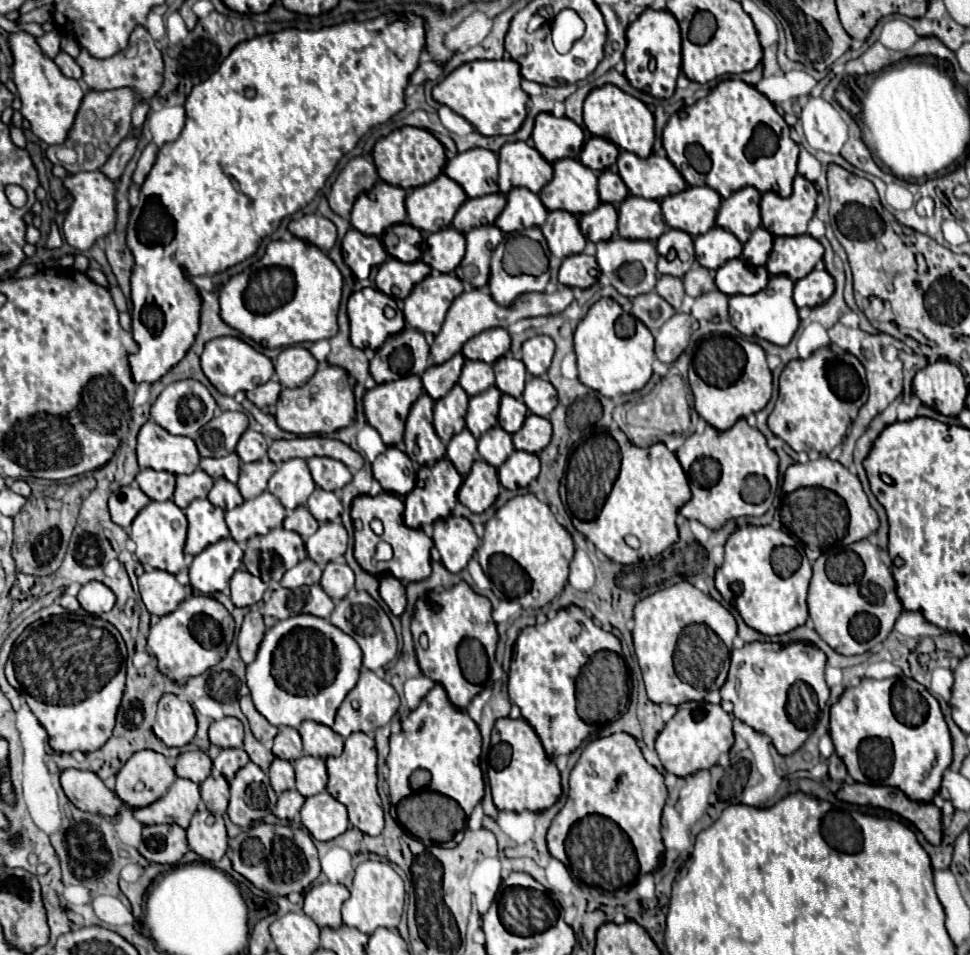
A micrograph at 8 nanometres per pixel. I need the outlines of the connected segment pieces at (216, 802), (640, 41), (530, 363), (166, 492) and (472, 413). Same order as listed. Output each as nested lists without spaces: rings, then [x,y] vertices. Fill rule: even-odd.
[[[212,773],[200,785],[202,801],[212,813],[226,813],[228,809],[228,783],[220,773]]]
[[[646,9],[634,23],[630,23],[630,27],[626,31],[626,39],[628,39],[628,47],[624,53],[624,61],[626,61],[624,75],[630,81],[630,85],[652,97],[670,99],[674,95],[676,79],[678,79],[680,67],[682,67],[680,27],[678,27],[678,21],[674,19],[674,15],[668,11]],[[650,59],[656,61],[654,71],[648,69]]]
[[[538,335],[522,345],[522,361],[530,377],[544,377],[554,357],[554,341],[548,335]]]
[[[142,469],[136,475],[136,481],[140,489],[154,501],[168,501],[174,493],[174,475],[168,471],[154,471],[154,469]]]
[[[490,387],[488,391],[470,399],[470,407],[466,413],[466,429],[476,439],[480,439],[488,429],[496,427],[500,399],[502,399],[502,393],[496,387]]]

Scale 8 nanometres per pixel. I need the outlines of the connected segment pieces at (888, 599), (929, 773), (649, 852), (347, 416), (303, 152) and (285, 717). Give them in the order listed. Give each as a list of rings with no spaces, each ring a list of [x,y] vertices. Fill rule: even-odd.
[[[868,539],[852,543],[850,549],[860,555],[864,561],[866,573],[860,583],[840,585],[832,583],[822,569],[822,561],[814,561],[812,581],[808,589],[808,609],[810,619],[814,621],[816,633],[840,655],[862,655],[870,651],[876,643],[882,643],[892,631],[896,619],[902,613],[900,599],[896,595],[896,583],[892,577],[892,569],[886,567],[880,559],[880,549],[872,545]]]
[[[896,677],[880,681],[862,679],[860,685],[848,687],[830,709],[830,737],[854,781],[898,787],[912,801],[928,803],[938,793],[942,775],[952,763],[952,737],[934,697],[928,701],[928,719],[922,725],[908,727],[900,723],[890,701],[896,681]]]
[[[614,733],[604,739],[596,739],[586,745],[576,767],[570,773],[570,791],[564,809],[556,815],[548,829],[548,851],[558,861],[568,861],[564,853],[564,841],[568,829],[586,817],[588,813],[600,813],[612,819],[630,837],[638,861],[640,875],[648,875],[658,869],[660,857],[664,853],[664,843],[660,835],[660,815],[666,803],[664,777],[646,763],[638,743],[628,733]]]
[[[326,367],[318,369],[312,379],[298,389],[284,387],[274,417],[280,425],[280,429],[294,433],[294,435],[328,435],[342,427],[348,427],[354,421],[356,403],[352,393],[352,387],[348,383],[348,373],[340,367]]]
[[[382,15],[378,19],[364,21],[364,23],[346,21],[342,25],[324,27],[320,31],[284,29],[284,31],[278,31],[278,33],[266,33],[262,37],[242,41],[240,45],[236,45],[236,49],[232,49],[232,53],[224,59],[224,63],[220,65],[220,69],[212,77],[208,77],[204,83],[200,83],[192,89],[192,93],[186,99],[186,105],[184,105],[186,107],[186,125],[184,125],[184,129],[182,129],[182,133],[176,141],[162,145],[162,149],[158,151],[156,163],[154,163],[152,171],[148,173],[144,185],[140,187],[140,203],[130,213],[130,225],[128,225],[130,229],[128,229],[126,241],[128,241],[128,247],[130,247],[134,261],[136,261],[134,269],[132,269],[132,303],[134,303],[132,335],[134,335],[134,341],[138,345],[138,351],[128,355],[128,365],[130,365],[130,371],[132,371],[134,383],[150,383],[150,385],[156,383],[164,373],[168,373],[168,369],[172,369],[174,365],[178,365],[184,359],[186,351],[194,343],[194,337],[196,337],[196,331],[198,331],[200,301],[198,301],[198,293],[188,283],[184,269],[180,267],[178,261],[182,261],[182,265],[186,267],[186,273],[190,277],[202,277],[202,275],[212,277],[212,275],[220,273],[220,269],[228,269],[228,267],[238,265],[244,259],[256,255],[260,241],[264,237],[268,237],[270,233],[274,233],[278,229],[280,221],[286,215],[294,215],[298,209],[306,207],[316,197],[316,193],[324,187],[326,179],[332,175],[340,157],[344,153],[352,151],[356,147],[356,143],[360,141],[360,137],[370,131],[370,127],[386,123],[392,115],[396,115],[398,111],[404,109],[404,89],[408,85],[408,77],[414,73],[414,69],[418,65],[418,57],[420,57],[422,49],[424,49],[424,23],[416,15],[408,15],[408,17],[386,17],[386,15]],[[246,87],[256,89],[254,99],[244,97]],[[162,233],[172,233],[172,241],[168,244],[162,244]],[[144,305],[160,307],[160,311],[164,313],[164,327],[162,329],[152,331],[142,323],[140,313],[142,313]]]
[[[302,613],[266,629],[256,659],[246,667],[246,683],[256,711],[272,725],[300,727],[302,721],[310,719],[332,727],[334,715],[348,691],[356,685],[361,667],[362,651],[352,637],[328,619]]]

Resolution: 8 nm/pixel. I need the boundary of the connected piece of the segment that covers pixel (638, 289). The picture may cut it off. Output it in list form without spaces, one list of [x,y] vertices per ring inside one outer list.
[[[614,237],[612,241],[604,241],[598,243],[598,253],[596,253],[596,261],[600,267],[600,253],[604,253],[604,275],[610,277],[612,287],[628,297],[634,299],[642,293],[650,293],[654,291],[654,285],[658,281],[658,271],[656,271],[656,261],[658,261],[658,253],[656,253],[656,245],[648,243],[648,241],[626,241],[620,237]]]

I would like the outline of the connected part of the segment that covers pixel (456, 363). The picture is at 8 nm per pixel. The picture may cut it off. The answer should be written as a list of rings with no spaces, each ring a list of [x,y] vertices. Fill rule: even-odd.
[[[458,353],[454,355],[450,361],[442,363],[442,365],[436,365],[436,367],[428,367],[422,375],[422,383],[424,383],[424,389],[426,393],[438,401],[442,399],[460,379],[460,373],[462,373],[462,367],[464,367],[464,355]]]

